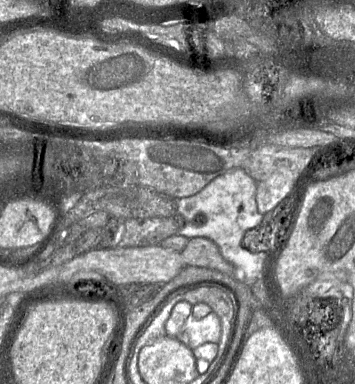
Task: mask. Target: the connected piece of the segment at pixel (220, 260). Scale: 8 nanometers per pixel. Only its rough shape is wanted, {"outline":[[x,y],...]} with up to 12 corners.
{"outline":[[208,238],[189,239],[184,265],[234,276],[234,266]]}

